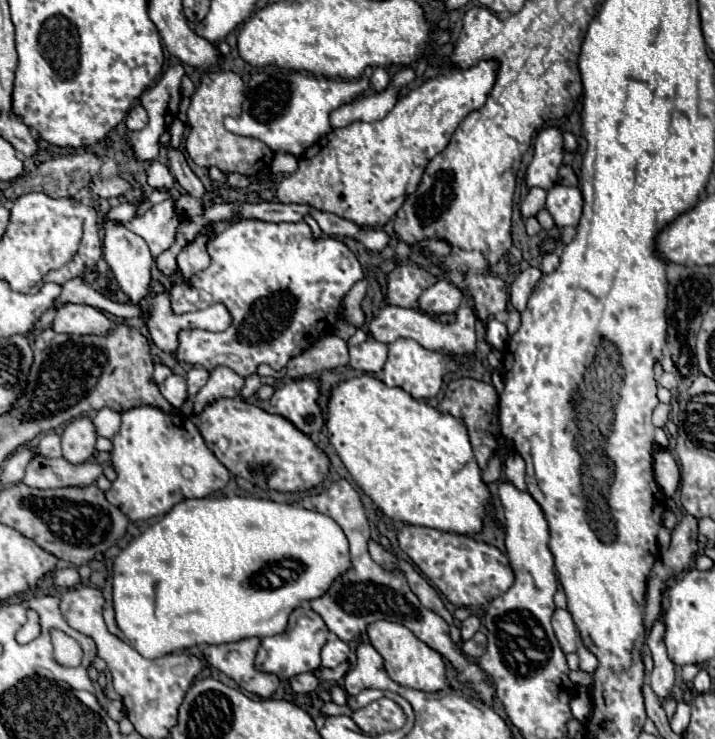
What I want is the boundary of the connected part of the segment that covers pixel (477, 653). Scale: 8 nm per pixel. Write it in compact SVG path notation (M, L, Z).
M478 631L470 641L464 641L460 649L464 655L468 655L472 659L480 659L486 651L486 635L482 631Z

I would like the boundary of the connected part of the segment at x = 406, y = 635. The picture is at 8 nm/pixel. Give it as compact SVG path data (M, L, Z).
M374 621L366 627L368 639L372 647L382 655L384 669L392 681L396 681L402 687L408 689L420 689L420 691L440 691L446 689L446 665L440 653L430 649L426 643L422 643L410 629L406 629L400 623L392 621Z

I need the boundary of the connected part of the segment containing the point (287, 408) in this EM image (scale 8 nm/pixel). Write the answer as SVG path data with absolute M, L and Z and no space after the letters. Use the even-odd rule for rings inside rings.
M294 379L280 385L270 403L268 411L278 413L292 421L302 433L316 435L324 427L324 415L316 403L318 385L312 379Z

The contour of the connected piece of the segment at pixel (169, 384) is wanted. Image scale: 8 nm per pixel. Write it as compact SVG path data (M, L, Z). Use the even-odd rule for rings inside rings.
M170 375L162 385L160 385L160 393L164 395L164 399L180 409L184 405L184 401L188 399L188 385L186 385L186 379L180 377L180 375Z

